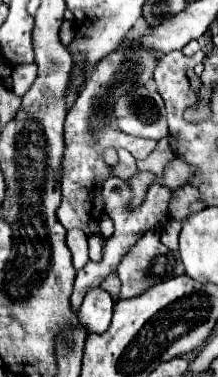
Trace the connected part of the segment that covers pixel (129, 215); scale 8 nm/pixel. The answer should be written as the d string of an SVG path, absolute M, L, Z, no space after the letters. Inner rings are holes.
M113 177L111 181L105 181L103 185L103 201L105 201L105 213L113 219L115 223L115 235L109 237L103 245L103 259L99 263L87 263L81 271L77 271L77 277L75 277L75 285L73 285L73 293L71 293L71 305L73 309L77 311L83 297L87 295L87 291L91 291L93 287L99 287L101 281L117 271L123 255L151 229L159 226L162 222L167 219L167 205L169 205L169 199L171 199L171 189L165 187L165 185L159 185L159 183L153 183L149 185L147 189L147 195L143 199L143 203L139 207L131 207L131 187L127 185L127 181L119 179L119 177Z

